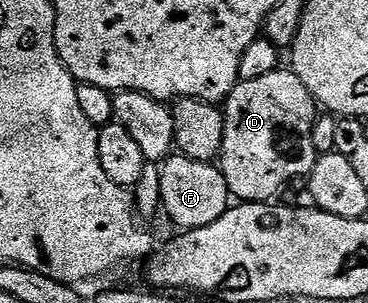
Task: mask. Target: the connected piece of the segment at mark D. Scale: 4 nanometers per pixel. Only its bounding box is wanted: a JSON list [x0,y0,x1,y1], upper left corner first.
[220,70,320,202]

